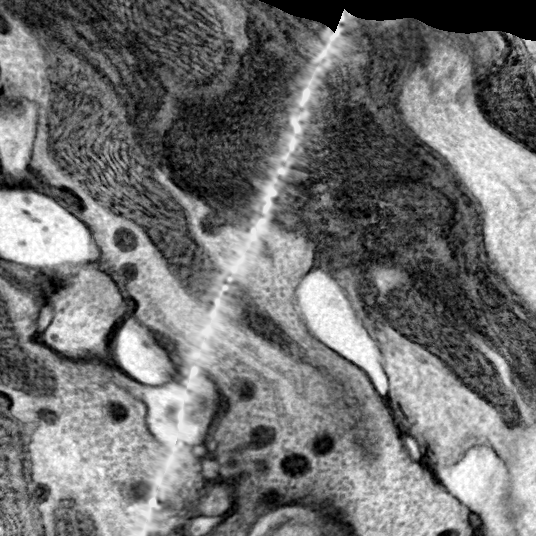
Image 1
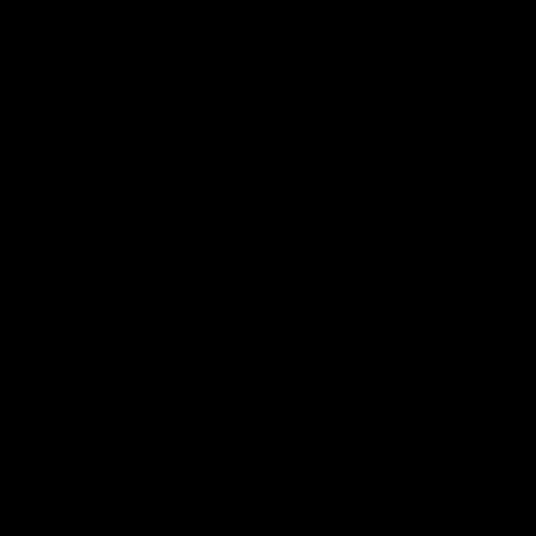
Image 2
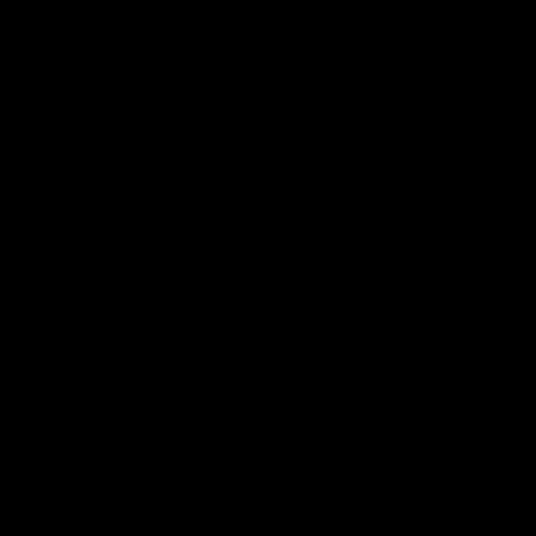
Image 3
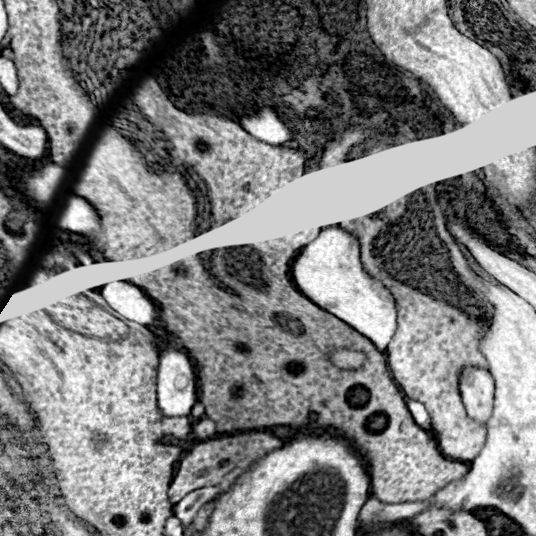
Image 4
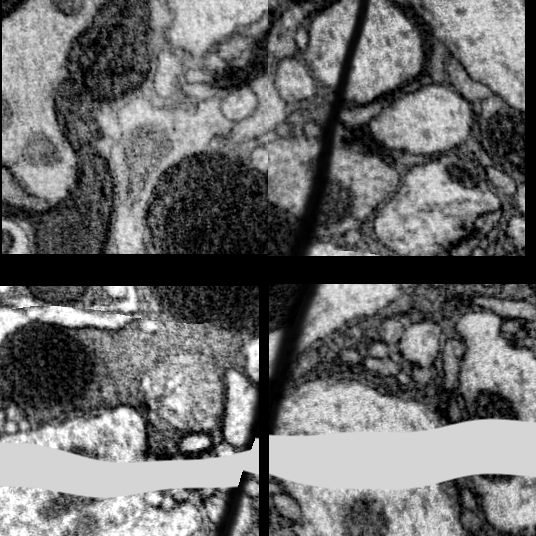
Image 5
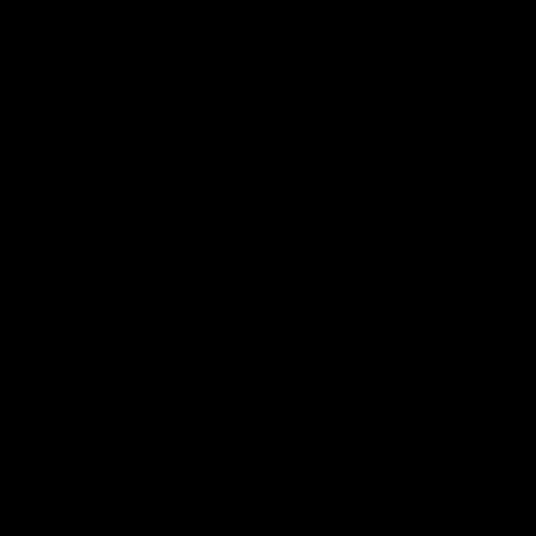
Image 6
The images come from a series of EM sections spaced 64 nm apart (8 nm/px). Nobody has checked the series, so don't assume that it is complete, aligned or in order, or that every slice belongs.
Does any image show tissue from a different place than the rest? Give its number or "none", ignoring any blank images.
5

